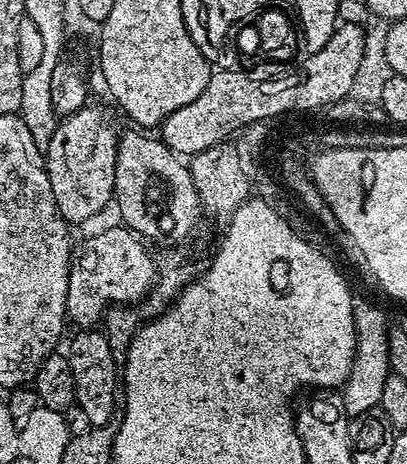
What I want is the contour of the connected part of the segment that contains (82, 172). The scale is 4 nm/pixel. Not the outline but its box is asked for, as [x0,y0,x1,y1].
[45,106,120,225]

